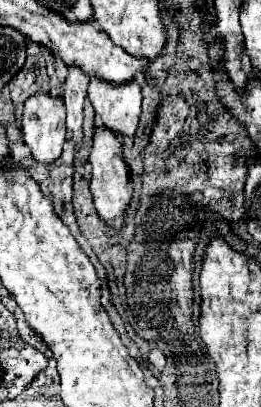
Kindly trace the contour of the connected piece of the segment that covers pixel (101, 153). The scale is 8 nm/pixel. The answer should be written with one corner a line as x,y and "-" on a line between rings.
94,127
94,143
92,143
92,151
88,157
88,163
92,167
92,181
90,181
90,191
94,197
94,207
98,211
98,215
116,231
122,229
122,221
124,221
124,211
130,203
132,197
132,181
128,175
128,167
124,163
122,157
122,143
118,139
118,135
114,131
110,131
108,127

